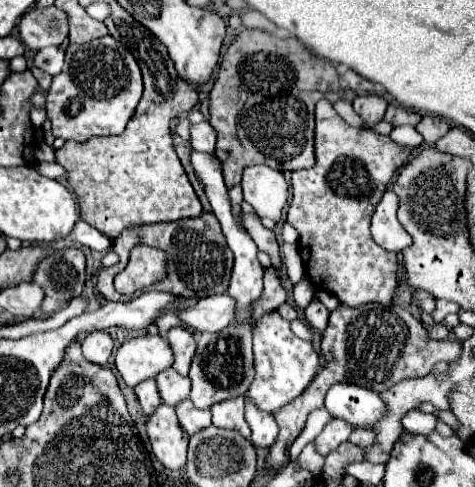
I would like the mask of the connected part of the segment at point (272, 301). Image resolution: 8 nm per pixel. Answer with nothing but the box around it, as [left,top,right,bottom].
[252,268,286,320]

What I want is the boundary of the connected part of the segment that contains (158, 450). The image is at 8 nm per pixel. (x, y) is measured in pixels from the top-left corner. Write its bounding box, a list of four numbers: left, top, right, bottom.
[146,404,188,470]

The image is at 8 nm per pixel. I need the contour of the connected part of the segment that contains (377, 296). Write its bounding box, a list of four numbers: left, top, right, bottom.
[286,100,410,306]

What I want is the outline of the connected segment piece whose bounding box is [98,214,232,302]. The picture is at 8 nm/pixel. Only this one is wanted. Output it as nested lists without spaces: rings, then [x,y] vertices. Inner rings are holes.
[[[202,214],[194,220],[184,222],[164,222],[164,224],[150,224],[142,228],[128,228],[120,238],[114,240],[114,252],[120,256],[120,262],[112,268],[102,268],[98,274],[98,292],[108,302],[128,302],[136,298],[140,292],[122,296],[114,290],[114,276],[126,268],[128,252],[138,244],[144,242],[148,246],[156,246],[166,254],[166,276],[164,280],[156,282],[152,290],[164,290],[178,294],[182,298],[204,298],[210,294],[220,294],[228,290],[230,274],[232,274],[232,252],[226,246],[226,238],[222,234],[220,222],[214,214]],[[170,262],[170,264],[168,264]]]

